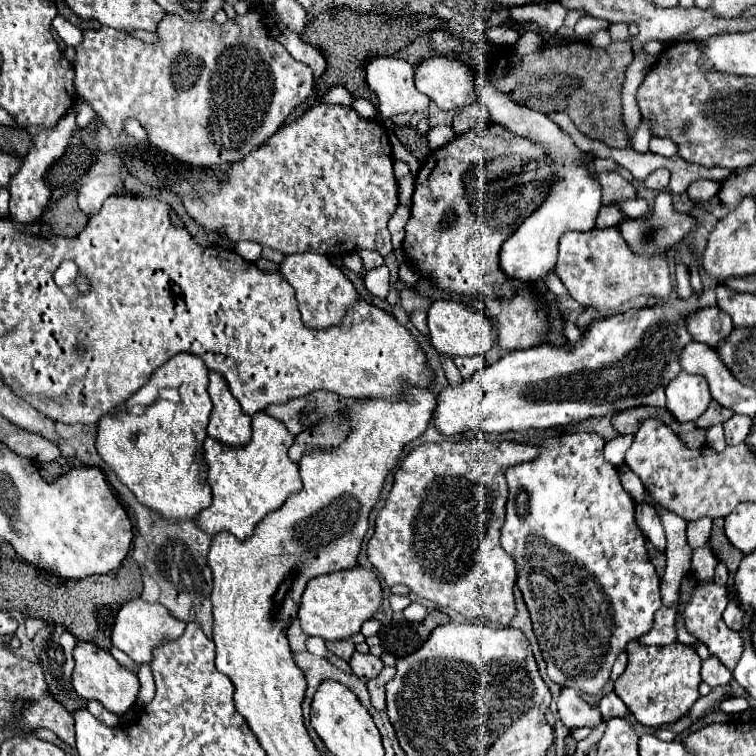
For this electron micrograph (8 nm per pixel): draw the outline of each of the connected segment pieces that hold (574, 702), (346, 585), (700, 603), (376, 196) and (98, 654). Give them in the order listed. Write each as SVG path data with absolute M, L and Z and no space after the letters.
M567 687L561 689L561 695L557 699L557 711L559 711L559 719L570 731L581 727L597 729L603 721L597 707L583 701L579 691Z
M343 569L329 575L319 575L307 583L301 597L299 621L307 635L315 635L325 641L349 639L351 635L361 631L361 625L367 619L373 617L381 601L381 583L373 571Z
M707 583L707 585L697 585L695 587L695 593L693 593L693 599L687 603L685 607L685 627L687 631L697 637L699 641L703 641L709 651L713 655L717 655L721 659L721 663L727 667L727 669L735 669L739 657L741 657L741 637L737 631L729 629L723 619L721 619L721 613L723 609L727 607L729 603L729 595L727 595L727 587L719 587L715 583Z
M323 103L313 105L311 109L307 109L295 121L285 123L273 137L269 137L269 141L265 145L261 145L257 151L249 153L243 161L229 165L229 169L223 169L217 175L217 183L219 183L219 193L203 195L203 197L201 195L199 197L191 197L191 195L181 197L181 203L185 205L187 213L195 219L195 223L199 223L209 233L217 233L217 231L225 229L225 235L229 239L233 239L235 243L237 241L255 241L255 243L273 247L273 249L281 251L283 255L293 255L293 253L303 253L303 251L313 251L313 253L321 253L321 255L345 255L345 253L355 253L355 251L361 251L361 249L371 249L371 251L377 251L379 255L385 257L393 251L391 235L387 231L387 221L395 213L399 201L397 201L397 179L393 175L391 145L389 145L385 129L373 119L359 117L359 113L353 107L323 105Z
M77 643L73 657L75 657L75 669L71 675L71 685L73 685L73 691L77 693L77 697L97 699L99 703L103 703L103 707L107 711L111 711L115 715L123 715L135 703L137 693L139 693L137 673L119 665L111 657L109 651L103 651L93 643Z

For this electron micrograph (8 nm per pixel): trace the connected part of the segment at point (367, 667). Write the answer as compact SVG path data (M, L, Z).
M355 653L349 661L353 673L361 679L361 681L371 681L375 679L381 671L383 671L383 663L379 657L373 657L373 655L361 655L361 653Z

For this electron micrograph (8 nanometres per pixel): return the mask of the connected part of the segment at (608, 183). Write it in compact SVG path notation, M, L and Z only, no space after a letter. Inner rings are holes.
M611 171L605 175L603 179L605 183L605 191L603 191L603 203L617 203L617 201L631 201L637 197L637 187L629 181L625 181L623 177L619 177L619 173Z

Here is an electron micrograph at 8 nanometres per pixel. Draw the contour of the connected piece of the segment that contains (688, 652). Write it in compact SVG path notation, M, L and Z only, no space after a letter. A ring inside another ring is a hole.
M631 641L627 645L627 657L627 669L615 681L615 693L639 723L659 727L665 723L675 723L689 713L693 703L699 699L697 687L701 683L701 659L693 647L683 643L647 647L639 641Z

